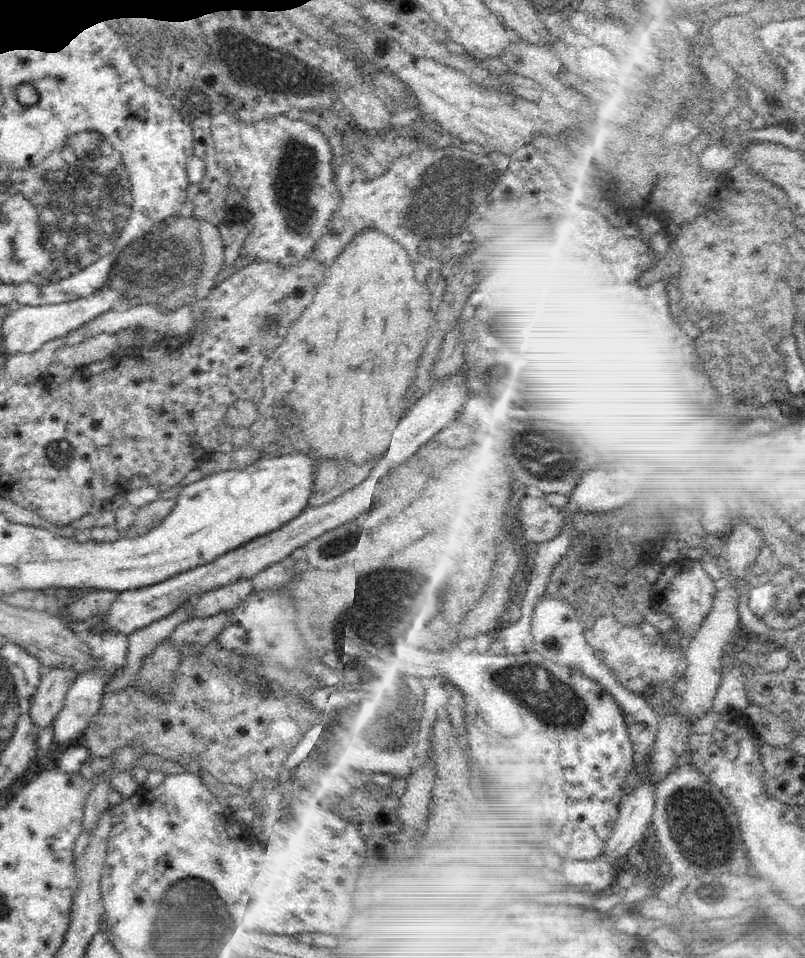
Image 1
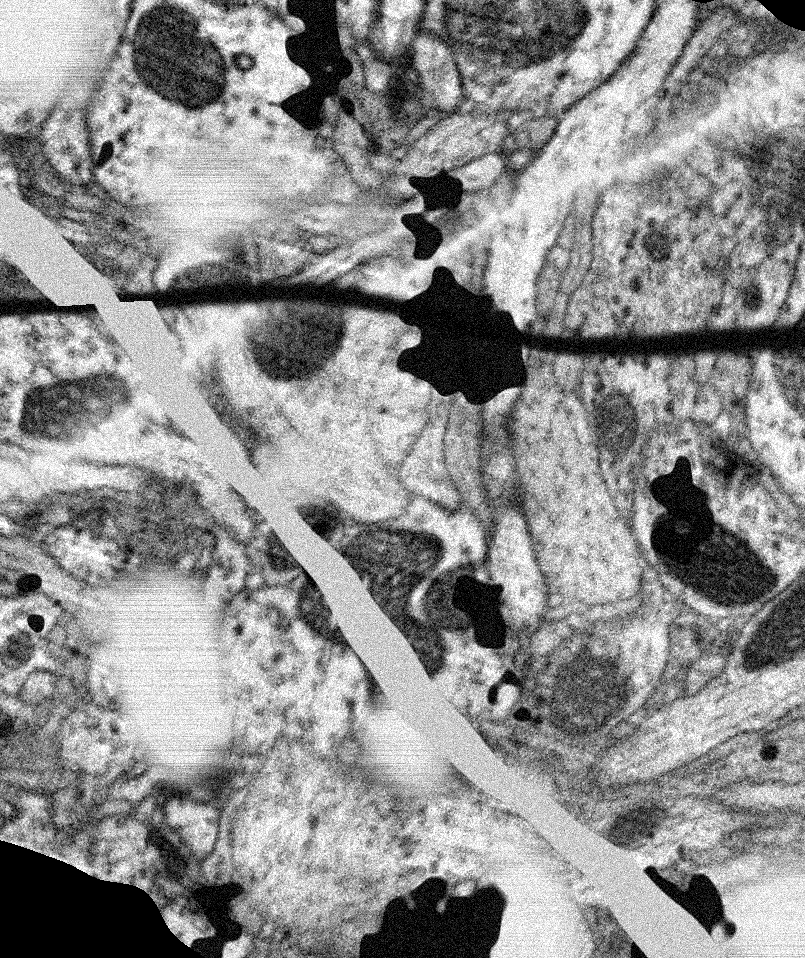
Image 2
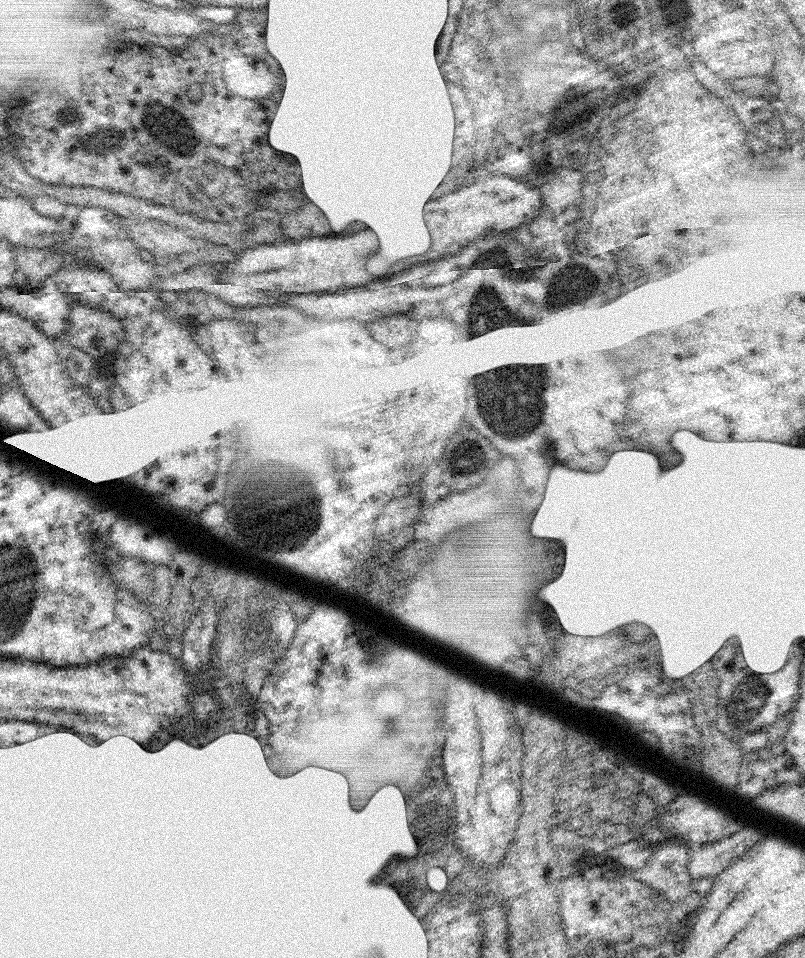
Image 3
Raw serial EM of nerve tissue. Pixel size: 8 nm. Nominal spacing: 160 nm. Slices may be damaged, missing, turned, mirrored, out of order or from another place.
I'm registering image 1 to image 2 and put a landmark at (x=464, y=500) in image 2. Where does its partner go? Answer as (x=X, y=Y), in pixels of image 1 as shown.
(x=427, y=375)

